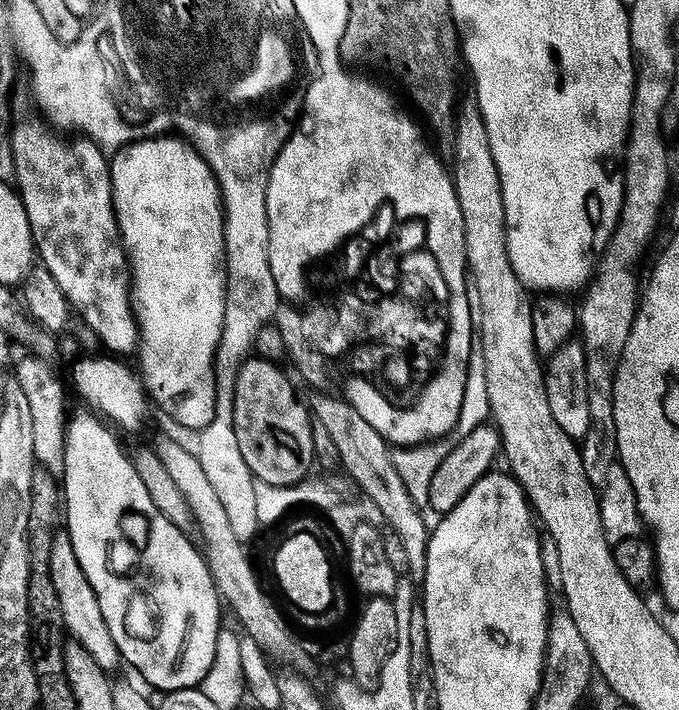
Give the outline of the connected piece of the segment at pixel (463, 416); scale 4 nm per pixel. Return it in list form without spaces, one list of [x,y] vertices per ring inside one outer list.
[[[476,358],[471,361],[466,390],[463,394],[462,410],[460,411],[458,422],[452,427],[451,432],[447,436],[433,440],[427,444],[404,446],[392,452],[394,470],[398,470],[398,474],[406,486],[413,504],[417,506],[427,505],[428,495],[430,494],[430,481],[434,478],[434,470],[438,470],[438,466],[442,466],[442,458],[446,458],[446,454],[450,454],[450,450],[457,442],[462,438],[466,438],[466,434],[470,434],[470,430],[474,430],[479,424],[485,423],[489,419],[489,416],[484,361],[483,359]]]

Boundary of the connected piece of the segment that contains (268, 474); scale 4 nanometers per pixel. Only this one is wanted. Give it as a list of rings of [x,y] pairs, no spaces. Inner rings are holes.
[[[249,358],[240,365],[240,373],[236,375],[236,393],[234,394],[234,434],[238,436],[238,450],[242,452],[242,459],[246,462],[246,466],[250,466],[253,477],[267,484],[273,484],[279,488],[286,488],[290,484],[301,483],[309,475],[308,467],[313,467],[314,459],[312,454],[310,422],[308,420],[310,417],[309,409],[306,407],[305,401],[303,404],[296,397],[296,392],[292,389],[292,384],[288,381],[287,374],[280,367],[281,365],[279,363],[259,358]]]

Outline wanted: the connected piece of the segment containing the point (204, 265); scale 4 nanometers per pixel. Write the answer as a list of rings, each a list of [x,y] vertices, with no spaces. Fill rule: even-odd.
[[[175,135],[149,136],[147,140],[135,140],[127,148],[121,148],[111,157],[110,171],[112,173],[112,209],[116,211],[116,221],[120,227],[120,239],[130,265],[130,295],[132,310],[136,317],[136,327],[140,329],[138,357],[144,387],[147,395],[153,401],[160,403],[160,408],[172,420],[177,420],[184,428],[199,430],[210,422],[216,405],[216,366],[218,349],[224,326],[224,311],[226,310],[226,282],[228,275],[224,269],[224,210],[220,203],[220,188],[216,185],[216,176],[210,166],[199,156],[187,140]]]

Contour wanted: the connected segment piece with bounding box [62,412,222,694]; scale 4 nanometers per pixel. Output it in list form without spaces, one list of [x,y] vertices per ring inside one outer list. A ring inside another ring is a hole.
[[[80,412],[76,417],[69,419],[64,434],[64,471],[62,473],[62,512],[66,517],[66,531],[74,548],[74,554],[78,556],[78,566],[82,568],[82,574],[86,574],[86,582],[94,590],[98,598],[98,606],[102,610],[102,618],[106,618],[106,626],[118,646],[123,663],[140,671],[140,676],[148,684],[161,688],[161,693],[177,692],[180,688],[195,688],[204,679],[206,670],[210,668],[210,662],[214,656],[214,642],[218,638],[222,621],[220,621],[220,608],[222,601],[216,592],[212,581],[212,575],[208,572],[208,562],[204,559],[197,545],[188,541],[188,534],[170,518],[166,518],[150,502],[150,494],[146,494],[146,486],[142,486],[142,478],[138,478],[138,470],[134,470],[129,453],[124,452],[120,440],[95,416],[92,412]]]

